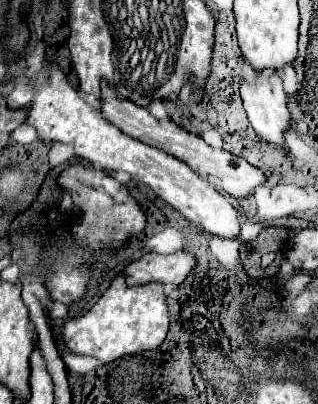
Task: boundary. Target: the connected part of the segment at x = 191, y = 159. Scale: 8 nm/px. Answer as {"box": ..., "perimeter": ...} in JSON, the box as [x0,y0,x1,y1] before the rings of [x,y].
{"box":[100,79,266,199],"perimeter":[[[104,79],[100,81],[100,113],[108,123],[116,125],[122,133],[126,133],[132,139],[138,139],[146,145],[158,147],[164,153],[170,153],[172,157],[184,161],[192,171],[196,171],[200,177],[210,181],[216,189],[220,189],[222,193],[228,193],[236,199],[248,199],[256,187],[266,183],[266,175],[258,167],[254,167],[250,163],[242,163],[242,157],[236,157],[224,149],[210,147],[202,137],[188,133],[186,129],[176,125],[170,117],[156,119],[154,115],[150,115],[150,111],[146,107],[140,107],[128,99],[120,99],[116,89]]]}

